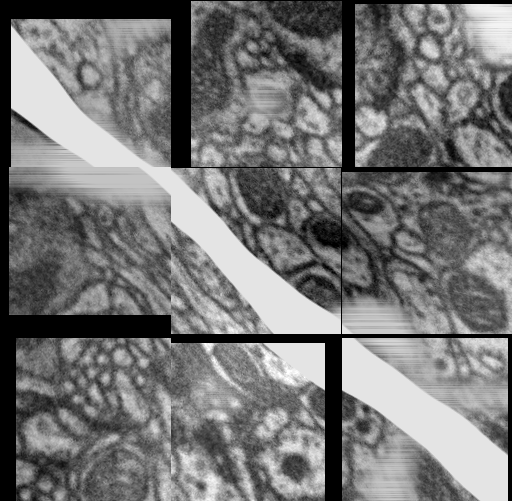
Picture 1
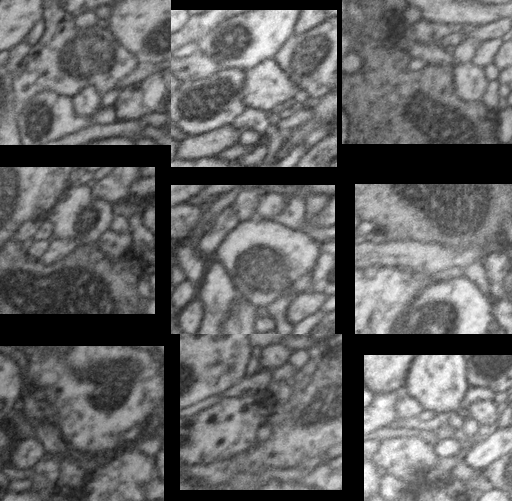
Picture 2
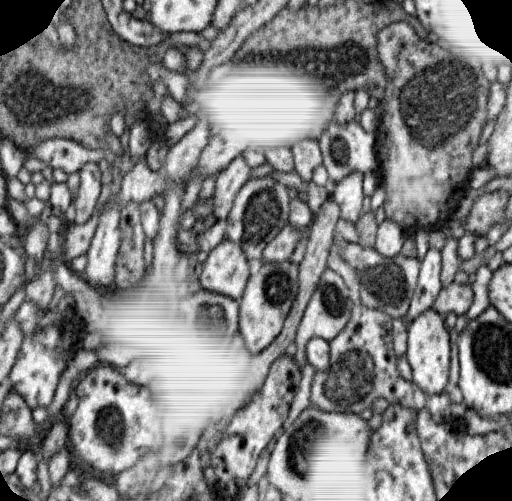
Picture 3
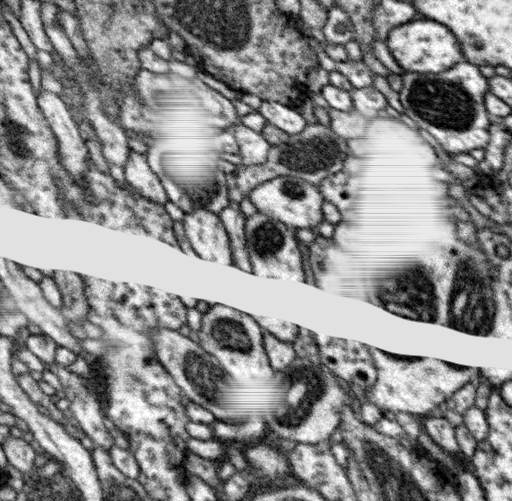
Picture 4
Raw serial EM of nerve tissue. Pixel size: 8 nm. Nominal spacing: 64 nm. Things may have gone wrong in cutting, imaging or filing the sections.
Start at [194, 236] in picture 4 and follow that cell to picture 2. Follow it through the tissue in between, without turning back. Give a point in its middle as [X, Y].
[266, 87]

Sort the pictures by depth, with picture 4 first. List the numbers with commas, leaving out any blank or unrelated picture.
4, 1, 3, 2

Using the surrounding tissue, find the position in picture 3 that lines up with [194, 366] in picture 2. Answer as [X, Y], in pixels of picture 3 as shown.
[302, 477]

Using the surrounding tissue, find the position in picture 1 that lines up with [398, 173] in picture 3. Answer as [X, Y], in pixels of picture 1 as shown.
[336, 65]

